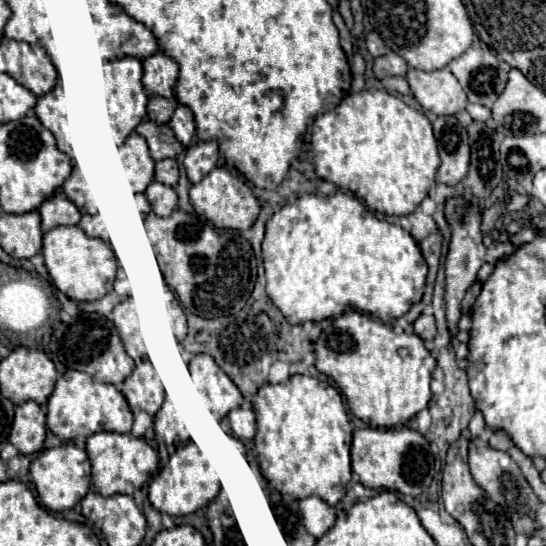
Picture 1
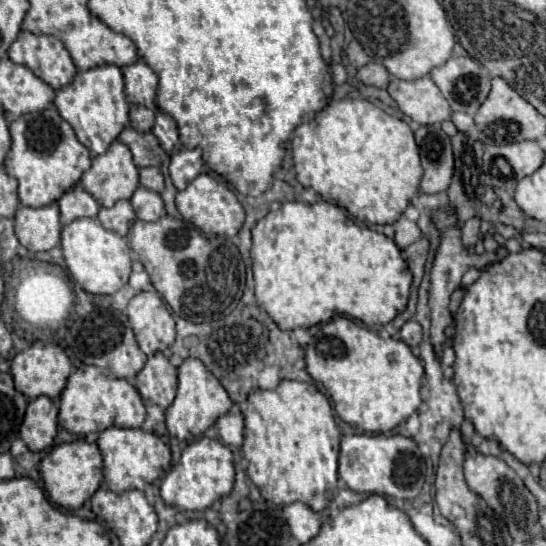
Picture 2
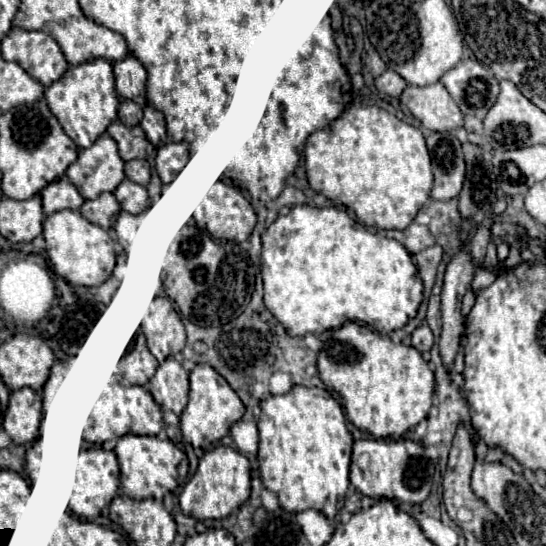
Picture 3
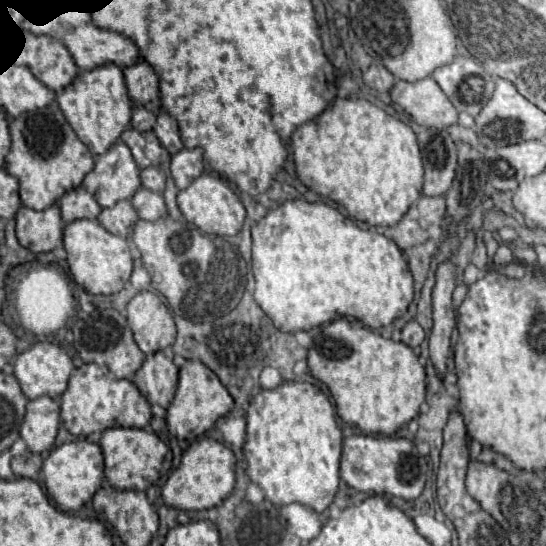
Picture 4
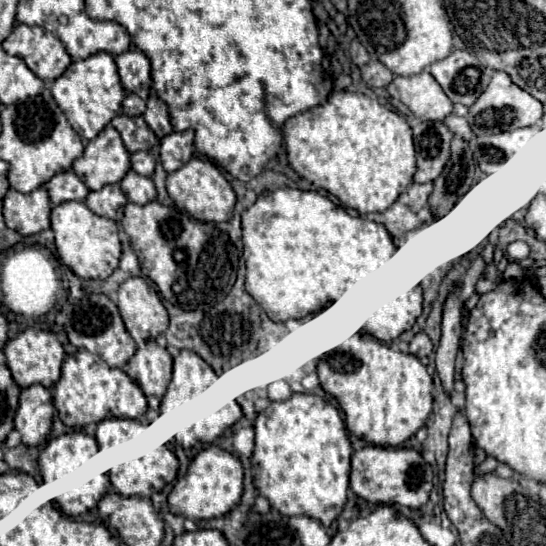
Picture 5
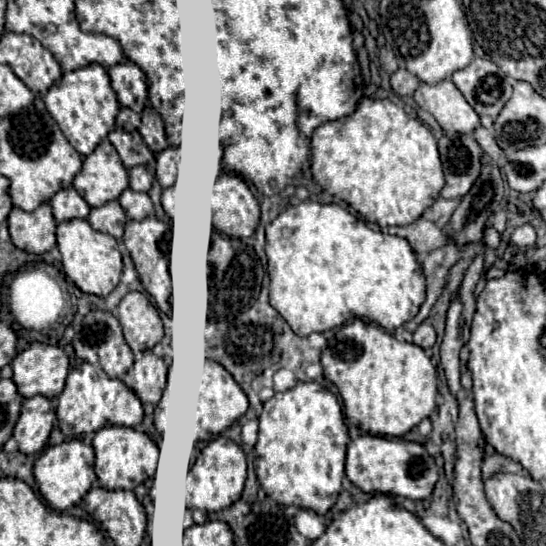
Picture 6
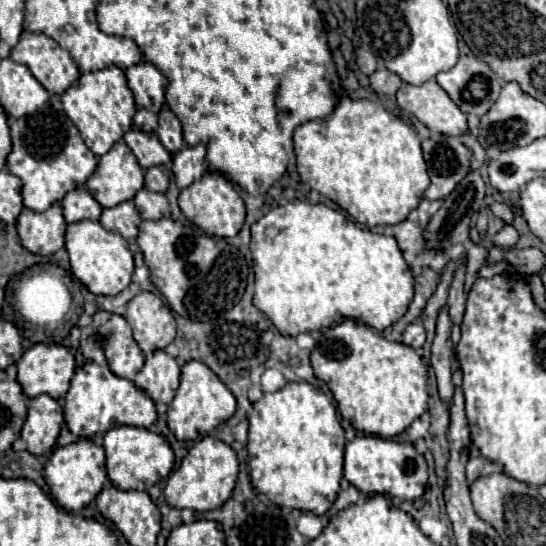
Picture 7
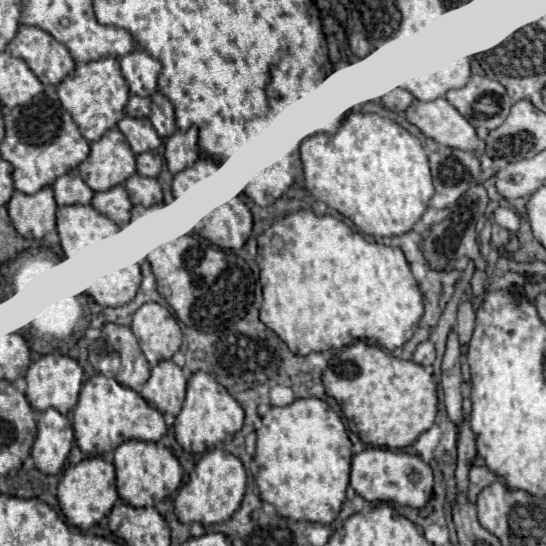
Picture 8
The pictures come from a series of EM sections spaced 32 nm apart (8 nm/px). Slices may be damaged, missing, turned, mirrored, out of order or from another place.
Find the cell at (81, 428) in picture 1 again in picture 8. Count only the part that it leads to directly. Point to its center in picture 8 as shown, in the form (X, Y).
(106, 413)

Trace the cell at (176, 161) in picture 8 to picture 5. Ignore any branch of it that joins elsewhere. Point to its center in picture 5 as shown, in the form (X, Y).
(177, 148)

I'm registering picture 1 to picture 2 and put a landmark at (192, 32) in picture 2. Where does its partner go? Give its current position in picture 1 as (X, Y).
(214, 23)

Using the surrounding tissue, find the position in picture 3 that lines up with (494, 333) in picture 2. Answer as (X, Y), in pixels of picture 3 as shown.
(504, 338)

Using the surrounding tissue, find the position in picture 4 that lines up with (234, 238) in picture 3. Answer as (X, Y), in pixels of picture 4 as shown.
(223, 233)

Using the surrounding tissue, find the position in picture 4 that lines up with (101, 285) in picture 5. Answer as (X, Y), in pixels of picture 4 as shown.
(112, 301)

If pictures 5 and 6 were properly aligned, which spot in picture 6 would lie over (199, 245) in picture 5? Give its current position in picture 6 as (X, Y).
(226, 260)

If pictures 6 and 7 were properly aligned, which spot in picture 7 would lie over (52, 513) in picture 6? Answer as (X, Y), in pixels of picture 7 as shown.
(63, 513)

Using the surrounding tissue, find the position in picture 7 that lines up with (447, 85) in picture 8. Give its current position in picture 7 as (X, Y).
(437, 67)

